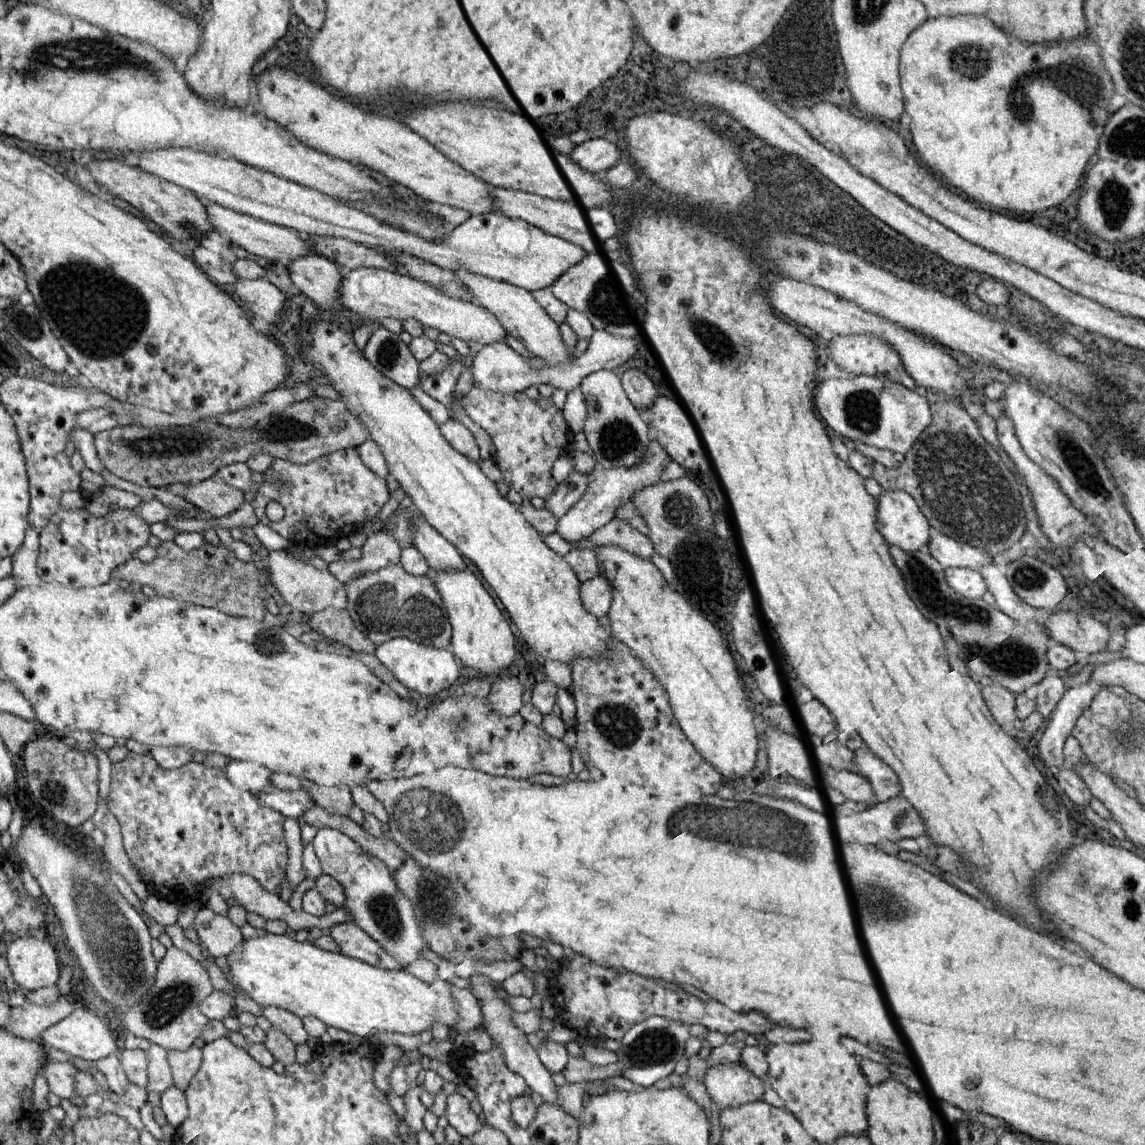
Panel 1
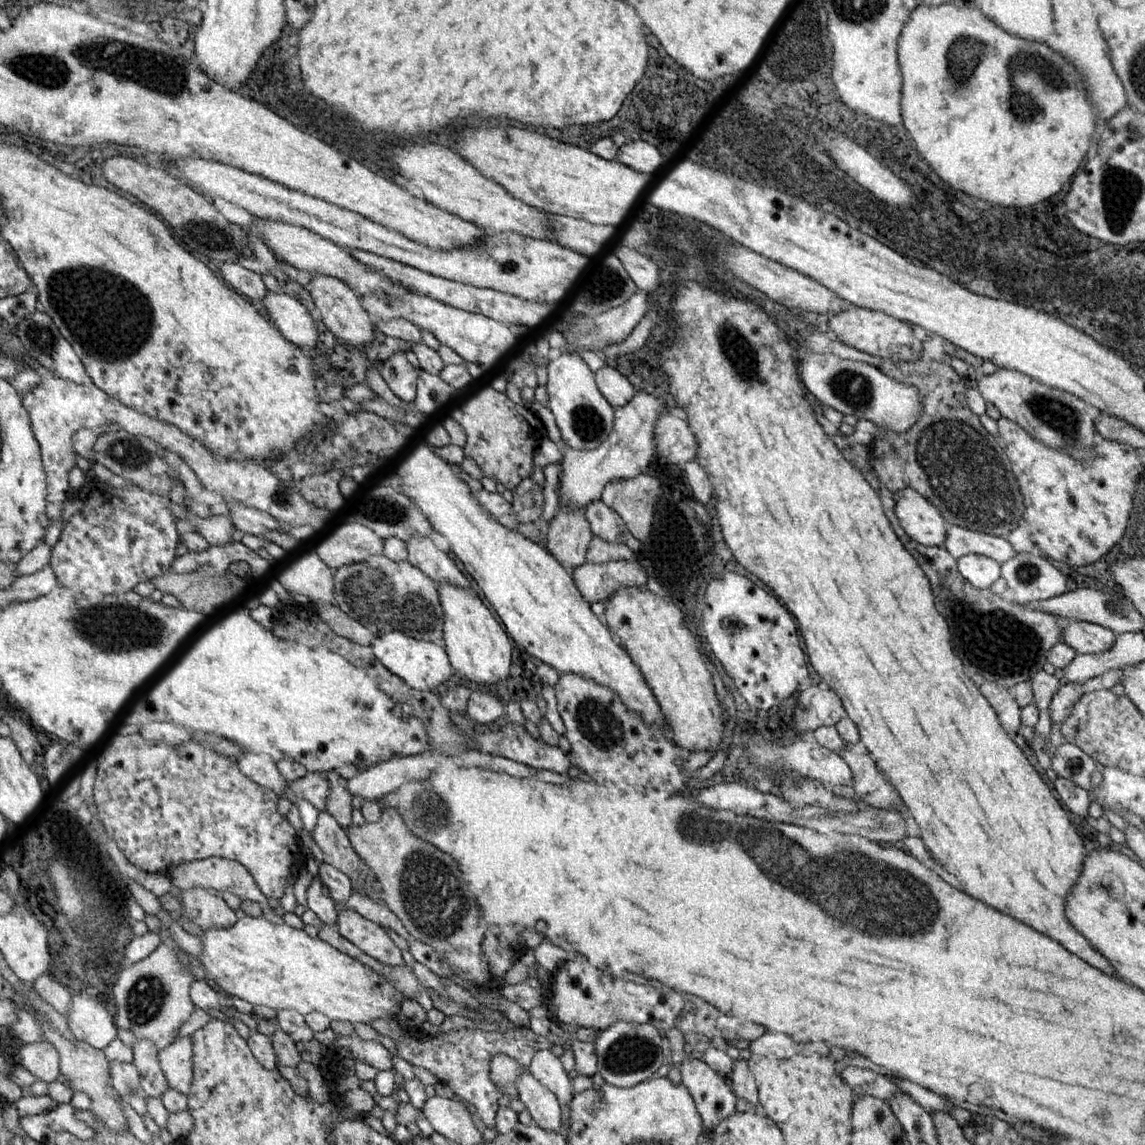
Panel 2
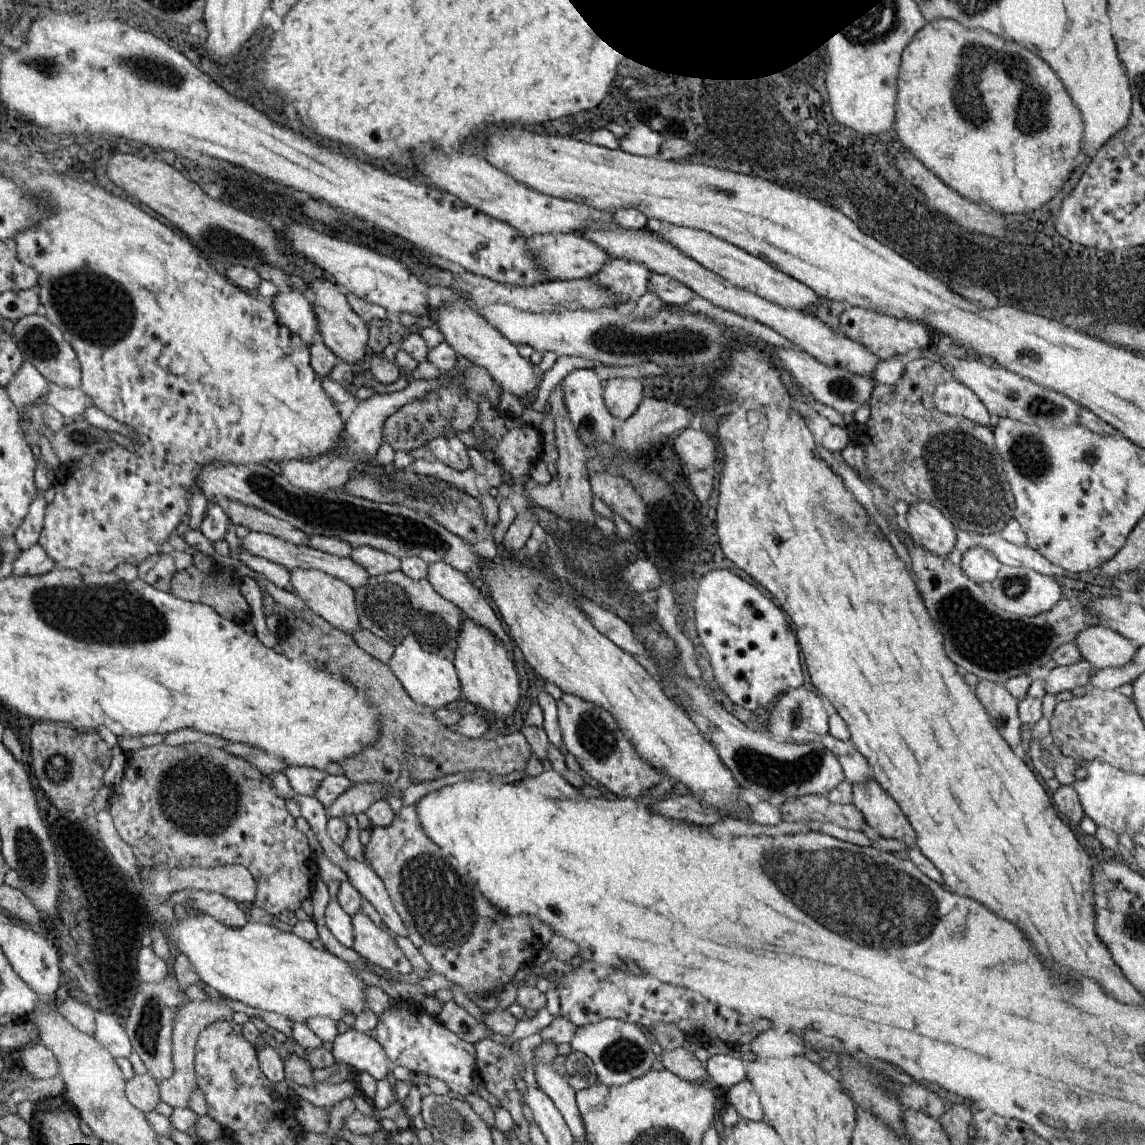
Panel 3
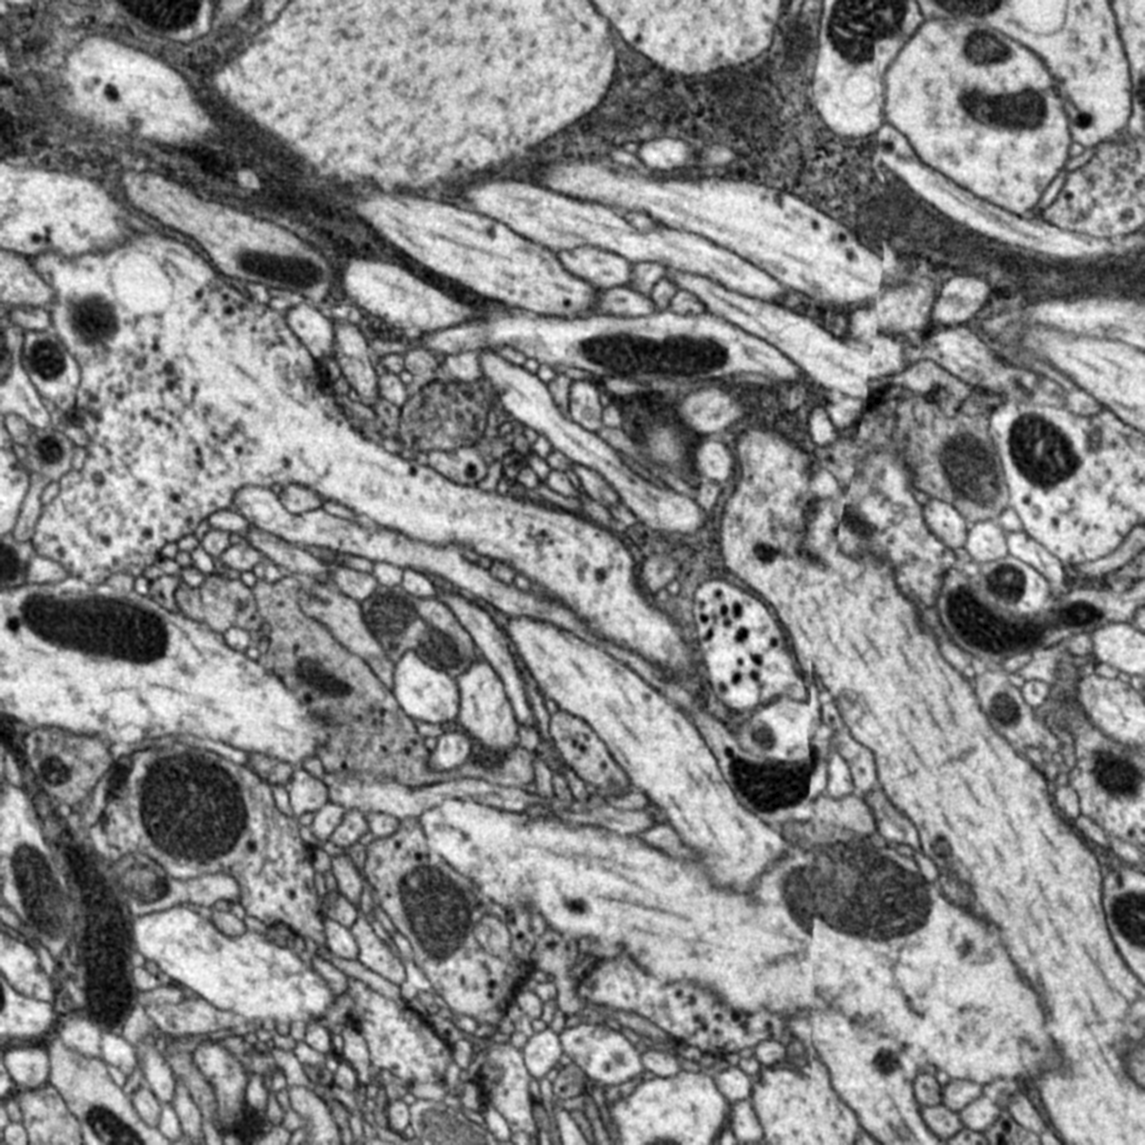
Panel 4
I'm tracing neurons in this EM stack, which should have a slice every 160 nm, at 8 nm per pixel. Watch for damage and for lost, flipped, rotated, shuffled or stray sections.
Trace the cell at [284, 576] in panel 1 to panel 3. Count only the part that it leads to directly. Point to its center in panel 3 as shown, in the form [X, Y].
[332, 599]

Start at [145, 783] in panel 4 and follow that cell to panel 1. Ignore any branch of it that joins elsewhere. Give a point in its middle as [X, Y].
[182, 828]

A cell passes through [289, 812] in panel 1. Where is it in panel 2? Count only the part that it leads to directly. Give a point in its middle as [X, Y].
[314, 788]

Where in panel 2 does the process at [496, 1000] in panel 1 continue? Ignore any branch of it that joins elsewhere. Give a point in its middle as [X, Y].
[546, 1110]

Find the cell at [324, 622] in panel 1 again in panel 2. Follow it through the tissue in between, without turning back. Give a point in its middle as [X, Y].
[340, 623]

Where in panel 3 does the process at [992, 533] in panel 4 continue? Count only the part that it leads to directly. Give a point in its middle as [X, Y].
[980, 565]

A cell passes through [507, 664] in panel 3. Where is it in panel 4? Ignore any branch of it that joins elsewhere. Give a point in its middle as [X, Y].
[486, 711]

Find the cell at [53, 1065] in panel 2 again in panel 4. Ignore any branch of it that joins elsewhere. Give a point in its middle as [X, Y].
[29, 1068]

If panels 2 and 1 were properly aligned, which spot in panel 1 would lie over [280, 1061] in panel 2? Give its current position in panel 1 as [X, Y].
[280, 1069]

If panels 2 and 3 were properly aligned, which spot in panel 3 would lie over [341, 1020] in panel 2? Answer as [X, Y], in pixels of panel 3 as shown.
[345, 1024]

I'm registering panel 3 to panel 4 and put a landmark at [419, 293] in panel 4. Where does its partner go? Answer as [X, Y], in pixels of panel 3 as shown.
[420, 283]

